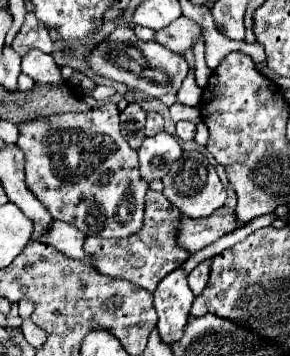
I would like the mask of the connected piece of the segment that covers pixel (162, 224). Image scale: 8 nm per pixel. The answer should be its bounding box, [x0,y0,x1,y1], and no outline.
[84,189,190,292]

